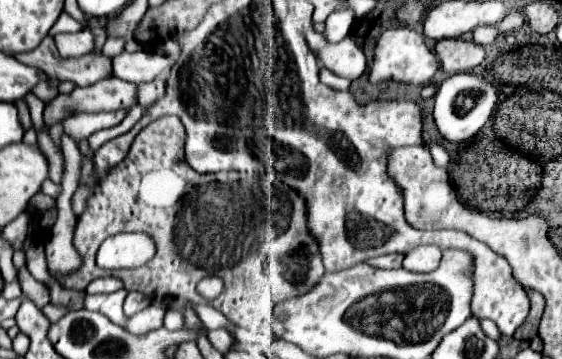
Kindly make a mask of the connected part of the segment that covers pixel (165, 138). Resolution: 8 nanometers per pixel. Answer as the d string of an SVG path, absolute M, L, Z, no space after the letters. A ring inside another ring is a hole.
M160 117L136 135L130 147L130 155L120 165L108 169L108 173L100 179L96 179L94 173L92 149L88 141L82 139L78 143L78 149L82 153L80 185L92 187L92 195L86 199L86 209L78 217L72 235L72 245L80 253L82 265L68 275L56 275L56 281L64 289L84 291L92 279L104 277L104 269L100 269L94 259L100 243L106 237L116 233L146 233L156 245L156 255L146 265L110 271L114 277L124 281L124 287L128 291L140 291L150 299L162 299L170 295L174 299L184 299L196 305L212 305L236 327L240 327L242 317L252 317L252 313L260 313L260 301L276 303L286 297L308 293L324 275L324 265L318 253L318 243L310 235L306 235L306 205L298 197L298 193L294 193L288 185L278 183L272 175L242 175L240 179L232 179L228 173L200 175L192 171L190 165L184 161L184 141L186 133L178 117ZM204 277L220 277L224 281L224 291L216 299L206 299L198 293L196 285Z

